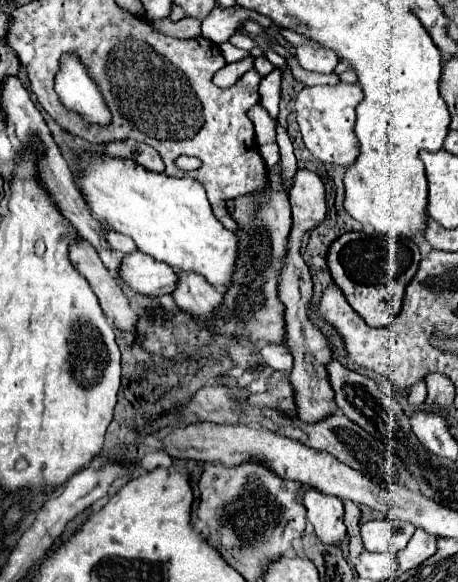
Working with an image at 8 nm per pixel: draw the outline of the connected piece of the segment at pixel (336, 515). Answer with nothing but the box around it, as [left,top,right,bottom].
[304,488,346,544]

